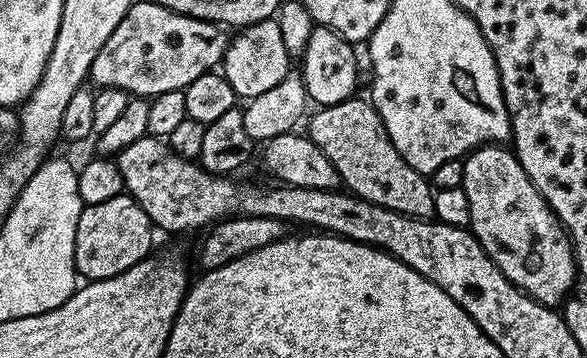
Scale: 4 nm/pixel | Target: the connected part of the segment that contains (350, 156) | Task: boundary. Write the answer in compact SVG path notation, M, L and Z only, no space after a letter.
M352 97L332 107L323 107L311 119L309 137L333 161L348 192L361 199L412 217L435 214L435 196L430 182L413 170L393 145L381 117L366 98Z

